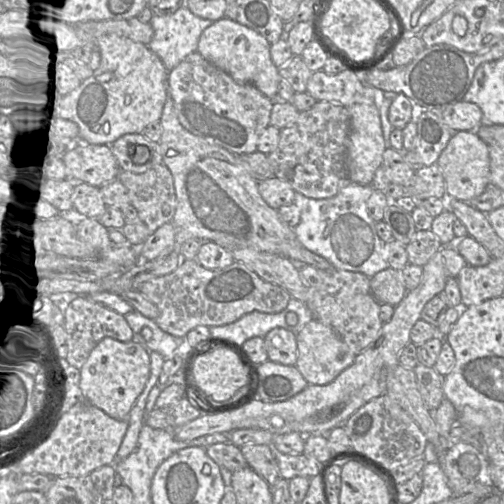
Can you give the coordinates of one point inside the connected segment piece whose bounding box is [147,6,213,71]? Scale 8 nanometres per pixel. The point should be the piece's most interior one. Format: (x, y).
(176, 35)

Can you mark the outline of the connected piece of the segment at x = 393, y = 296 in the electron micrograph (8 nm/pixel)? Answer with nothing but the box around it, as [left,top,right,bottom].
[370,268,407,306]

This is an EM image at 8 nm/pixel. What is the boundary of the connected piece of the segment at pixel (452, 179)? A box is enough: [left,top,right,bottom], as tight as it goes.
[437,131,490,202]

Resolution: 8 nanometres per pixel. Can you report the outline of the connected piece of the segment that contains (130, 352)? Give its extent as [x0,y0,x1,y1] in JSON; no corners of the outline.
[79,337,150,420]

